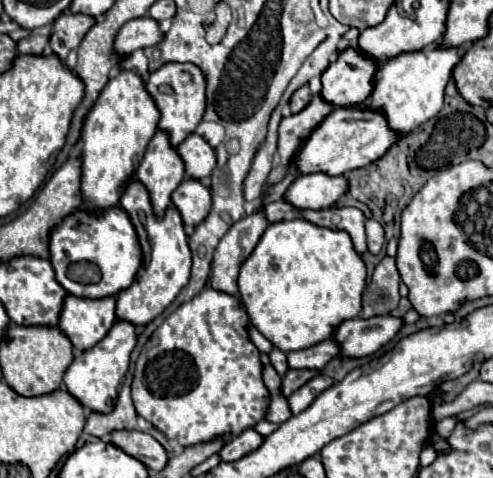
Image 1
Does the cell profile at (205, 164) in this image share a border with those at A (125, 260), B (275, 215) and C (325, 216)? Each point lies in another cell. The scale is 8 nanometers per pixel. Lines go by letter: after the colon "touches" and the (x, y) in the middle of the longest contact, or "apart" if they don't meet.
A: apart
B: apart
C: apart

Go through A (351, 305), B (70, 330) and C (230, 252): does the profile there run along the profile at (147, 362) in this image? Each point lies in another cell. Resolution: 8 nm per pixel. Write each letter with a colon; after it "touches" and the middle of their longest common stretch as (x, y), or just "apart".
A: touches (244, 308)
B: apart
C: touches (221, 290)

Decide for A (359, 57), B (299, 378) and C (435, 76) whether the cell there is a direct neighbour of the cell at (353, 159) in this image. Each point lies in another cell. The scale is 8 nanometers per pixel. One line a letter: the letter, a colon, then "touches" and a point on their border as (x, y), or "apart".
A: touches (350, 106)
B: apart
C: touches (385, 118)

